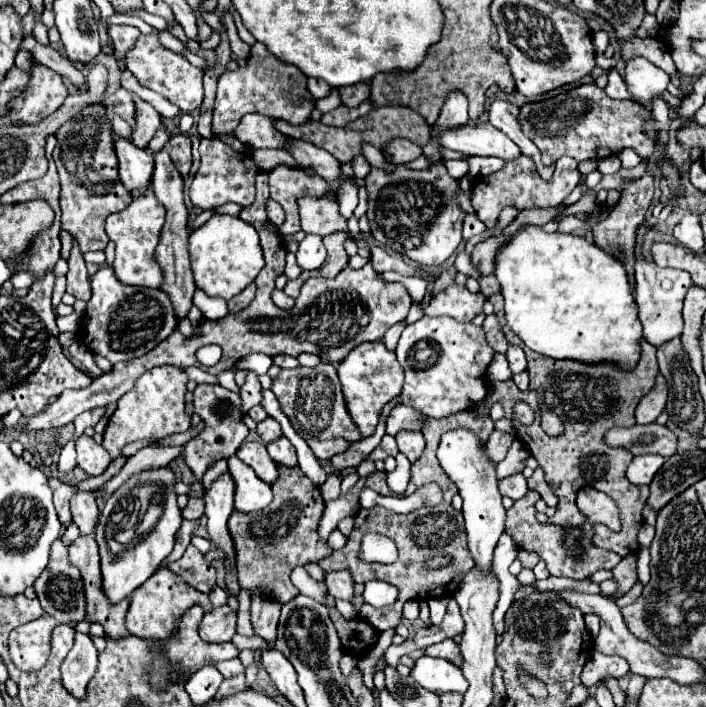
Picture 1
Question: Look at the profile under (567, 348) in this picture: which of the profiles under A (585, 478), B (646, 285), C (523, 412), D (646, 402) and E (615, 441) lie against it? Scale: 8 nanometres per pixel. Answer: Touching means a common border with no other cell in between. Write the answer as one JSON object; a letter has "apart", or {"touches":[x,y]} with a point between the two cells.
{"A":{"touches":[564,359]},"B":{"touches":[636,310]},"C":"apart","D":"apart","E":"apart"}

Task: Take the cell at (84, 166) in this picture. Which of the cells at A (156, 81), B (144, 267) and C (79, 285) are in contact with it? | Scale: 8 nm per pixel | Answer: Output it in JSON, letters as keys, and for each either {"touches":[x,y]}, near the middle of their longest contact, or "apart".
{"A":"apart","B":{"touches":[112,214]},"C":{"touches":[79,247]}}

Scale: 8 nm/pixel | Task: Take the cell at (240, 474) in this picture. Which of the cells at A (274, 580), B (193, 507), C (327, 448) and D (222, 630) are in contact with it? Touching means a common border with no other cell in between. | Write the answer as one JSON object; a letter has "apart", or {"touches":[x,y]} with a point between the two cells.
{"A":{"touches":[261,509]},"B":"apart","C":"apart","D":"apart"}

